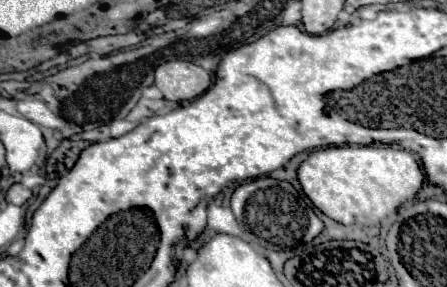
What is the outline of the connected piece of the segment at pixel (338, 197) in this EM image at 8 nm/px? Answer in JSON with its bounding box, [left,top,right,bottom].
[297,145,423,226]

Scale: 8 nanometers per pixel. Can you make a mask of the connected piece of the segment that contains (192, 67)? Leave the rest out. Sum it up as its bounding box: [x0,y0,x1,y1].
[155,60,211,102]

